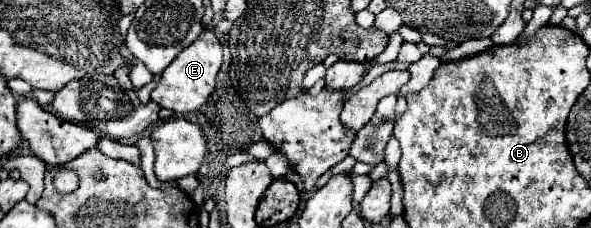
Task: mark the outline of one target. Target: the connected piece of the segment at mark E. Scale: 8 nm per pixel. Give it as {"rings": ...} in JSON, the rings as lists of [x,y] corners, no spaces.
{"rings":[[[204,29],[198,37],[198,41],[194,41],[194,45],[188,45],[162,73],[160,83],[156,85],[156,89],[152,91],[152,99],[164,107],[164,109],[172,109],[174,113],[188,113],[188,111],[196,111],[200,109],[208,97],[214,91],[216,85],[216,73],[220,71],[222,65],[222,45],[218,43],[218,39],[214,37],[212,31]]]}

